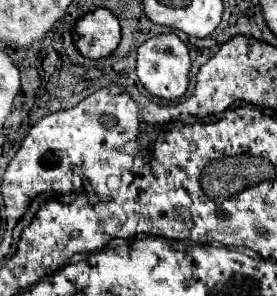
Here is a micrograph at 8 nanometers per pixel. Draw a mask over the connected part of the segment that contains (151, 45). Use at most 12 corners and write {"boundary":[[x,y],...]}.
{"boundary":[[174,33],[138,47],[136,73],[154,97],[188,89],[188,47]]}

